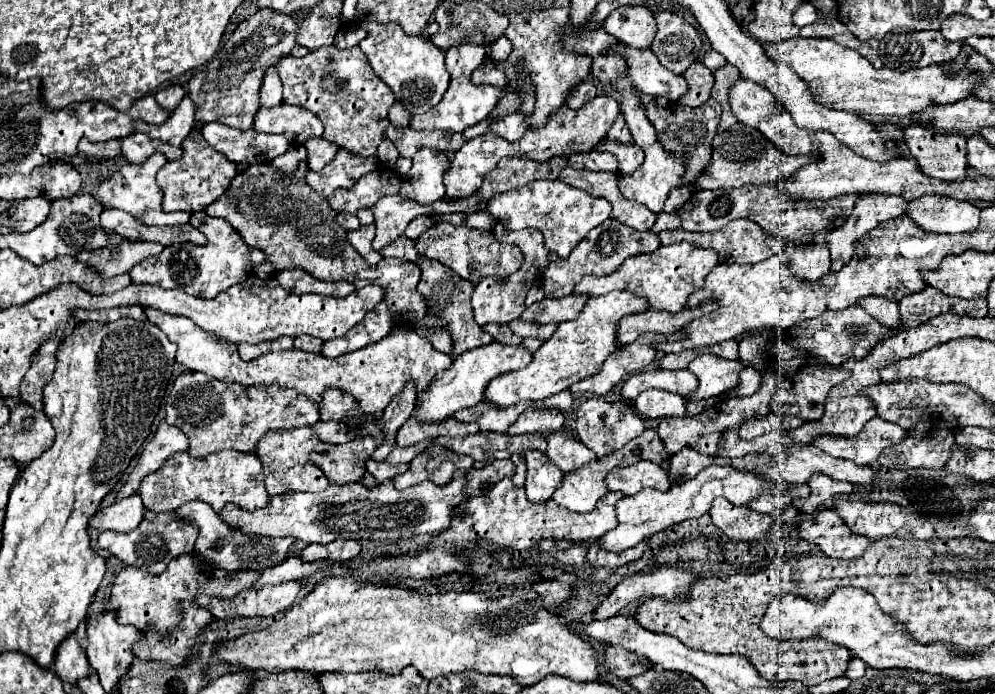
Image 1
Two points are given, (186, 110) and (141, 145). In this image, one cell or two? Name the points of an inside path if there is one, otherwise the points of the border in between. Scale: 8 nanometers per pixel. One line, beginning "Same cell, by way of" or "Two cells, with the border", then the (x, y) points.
Two cells, with the border (135, 133), (141, 132), (145, 135), (151, 136), (153, 139), (161, 140), (162, 142), (165, 142), (166, 144), (171, 144), (172, 146), (180, 147)

